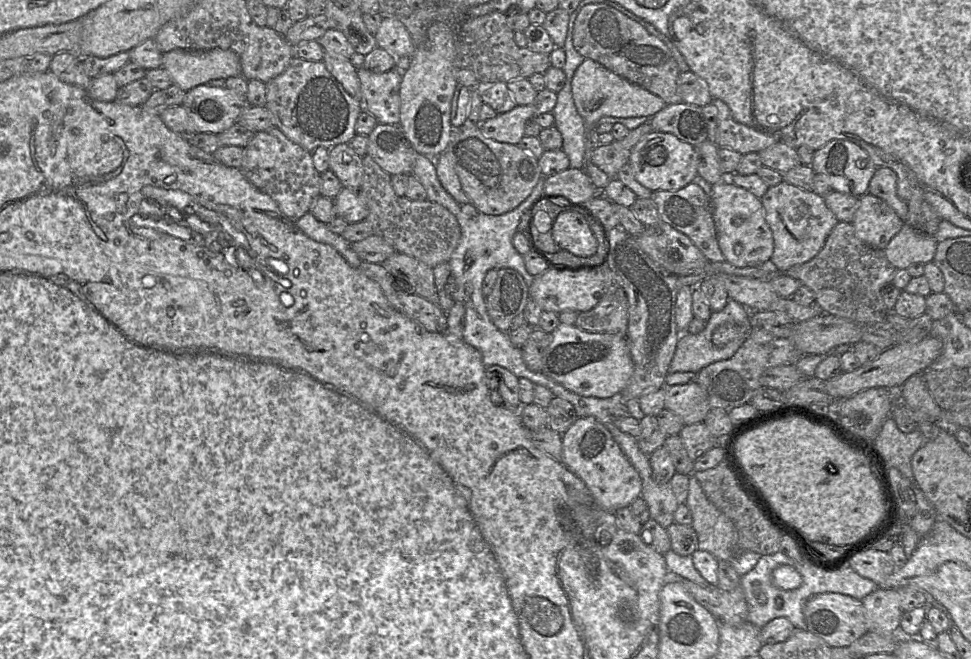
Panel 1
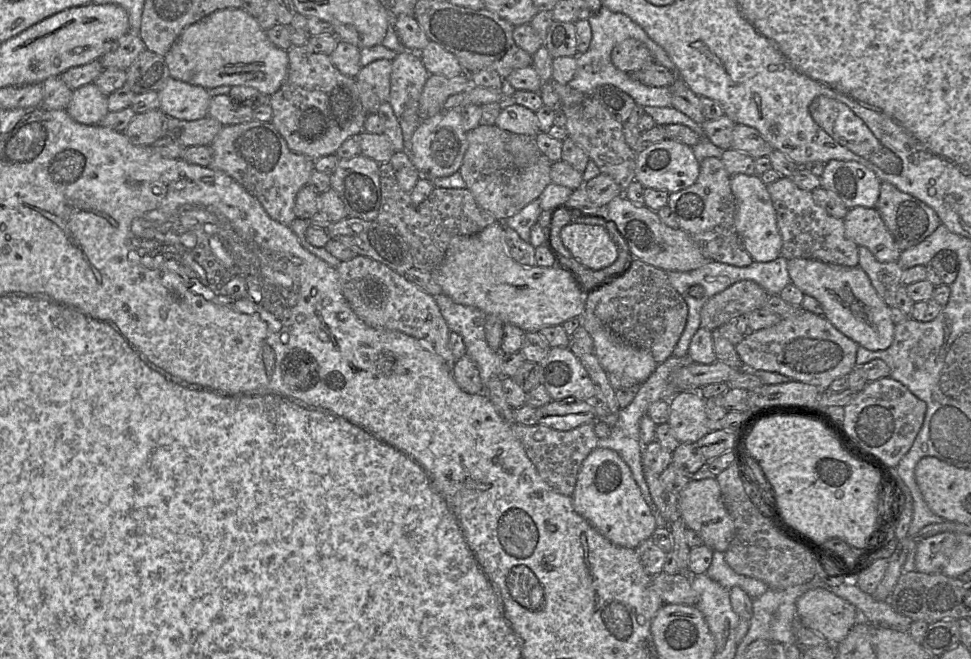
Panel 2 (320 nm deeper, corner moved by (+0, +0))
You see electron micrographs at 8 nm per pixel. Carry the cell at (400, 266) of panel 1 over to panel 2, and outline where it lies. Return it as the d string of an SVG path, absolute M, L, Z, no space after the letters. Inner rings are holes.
M346 217L332 223L326 228L332 240L339 241L350 248L356 255L369 257L400 275L414 267L409 247L402 236L392 227L381 225L376 221L365 221L359 218Z

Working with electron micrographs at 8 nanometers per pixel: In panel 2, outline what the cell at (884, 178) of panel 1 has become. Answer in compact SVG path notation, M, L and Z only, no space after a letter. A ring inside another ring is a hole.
M888 182L881 183L875 208L901 252L925 240L941 224L930 206Z

